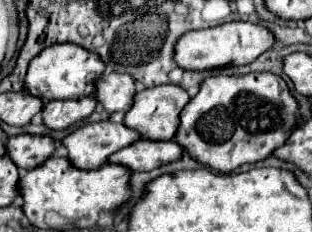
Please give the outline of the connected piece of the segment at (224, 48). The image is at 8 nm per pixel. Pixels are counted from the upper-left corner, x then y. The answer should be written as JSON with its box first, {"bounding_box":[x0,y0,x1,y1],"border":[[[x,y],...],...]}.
{"bounding_box":[173,21,273,71],"border":[[[233,21],[233,23],[223,23],[211,29],[201,29],[201,31],[191,31],[179,37],[175,51],[173,51],[173,61],[183,69],[183,71],[205,71],[205,69],[221,69],[221,67],[239,67],[255,61],[261,53],[273,47],[273,35],[259,25],[245,23],[245,21]]]}

